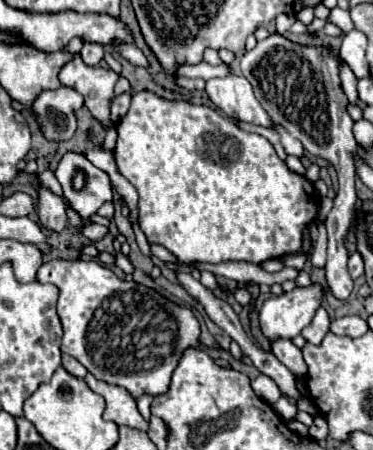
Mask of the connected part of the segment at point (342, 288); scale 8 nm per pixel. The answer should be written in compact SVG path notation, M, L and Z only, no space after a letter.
M273 33L271 37L259 41L255 49L243 55L241 71L253 85L255 97L259 99L261 107L269 113L269 117L275 123L283 125L295 139L299 139L311 155L327 159L337 169L339 191L333 201L333 209L325 221L329 235L325 279L329 291L337 299L347 299L353 289L353 279L347 271L347 249L343 243L347 229L351 225L353 205L357 201L355 165L351 157L351 151L357 151L357 143L351 131L353 119L347 113L347 97L341 89L339 57L329 55L329 51L325 49L301 47L281 37L279 33Z

